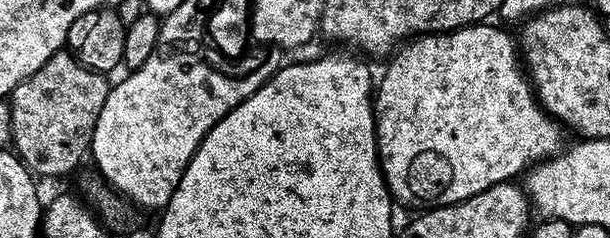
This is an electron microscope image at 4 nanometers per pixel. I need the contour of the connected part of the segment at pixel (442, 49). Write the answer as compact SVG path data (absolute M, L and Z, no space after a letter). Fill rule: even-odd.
M480 22L467 24L464 28L454 28L451 32L433 32L420 34L406 42L400 43L393 55L386 61L387 69L383 77L377 80L377 95L373 100L373 107L377 113L375 136L379 139L379 165L383 167L383 176L387 180L387 188L392 197L403 204L408 204L415 210L440 208L446 204L456 204L465 198L473 198L473 194L481 194L481 190L489 190L489 186L505 184L516 179L515 175L526 173L528 169L546 160L552 154L558 153L564 147L564 129L543 109L539 97L521 63L521 52L517 47L514 35L510 36L503 28L491 24L495 22Z

